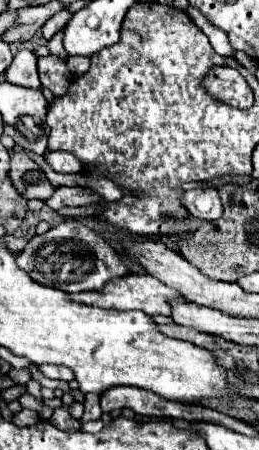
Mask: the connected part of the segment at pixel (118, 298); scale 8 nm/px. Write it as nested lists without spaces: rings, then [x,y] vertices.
[[[129,274],[119,280],[109,280],[109,284],[101,292],[79,292],[71,294],[71,300],[81,304],[93,304],[99,308],[115,308],[115,310],[143,310],[145,314],[163,314],[171,316],[171,300],[181,300],[179,292],[167,288],[161,280],[151,274]]]

